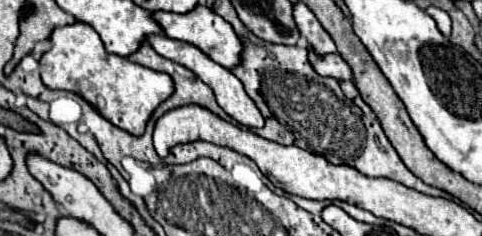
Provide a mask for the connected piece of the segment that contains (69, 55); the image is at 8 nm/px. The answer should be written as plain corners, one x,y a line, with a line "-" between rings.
75,22
71,26
55,28
49,40
53,46
41,58
41,66
49,66
49,70
41,72
45,86
81,94
85,100
95,104
95,108
111,124
133,136
141,136
145,132
155,108
175,92
169,74
153,72
123,56
107,52
99,34
89,24

